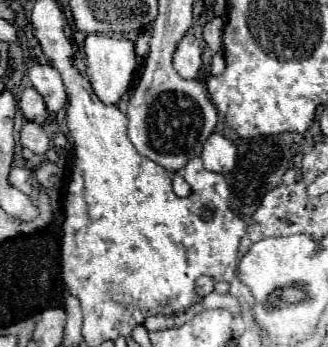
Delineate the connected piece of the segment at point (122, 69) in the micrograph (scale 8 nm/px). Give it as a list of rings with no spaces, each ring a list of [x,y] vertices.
[[[89,34],[85,40],[85,56],[87,56],[87,78],[103,104],[117,104],[119,98],[129,88],[133,72],[137,68],[135,46],[127,38],[111,38],[103,34]]]

